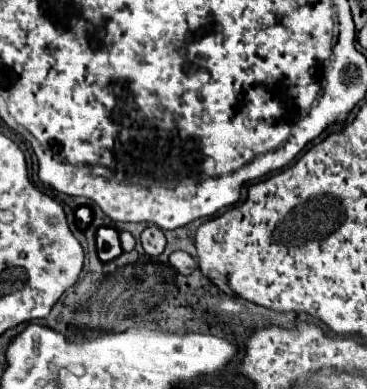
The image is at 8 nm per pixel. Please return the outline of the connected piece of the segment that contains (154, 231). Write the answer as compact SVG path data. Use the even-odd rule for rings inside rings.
M147 227L141 233L141 245L147 255L161 255L165 249L165 243L167 243L165 235L159 227Z

